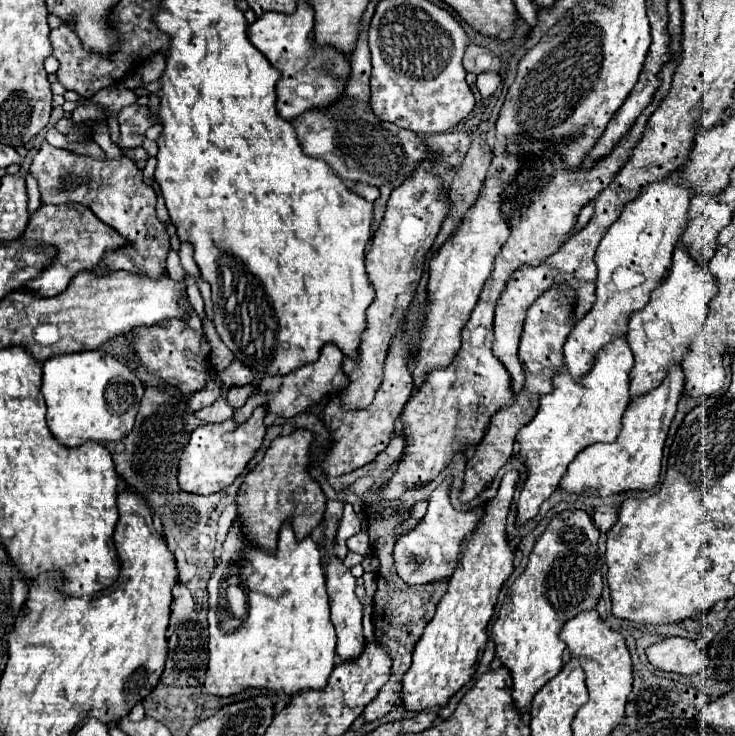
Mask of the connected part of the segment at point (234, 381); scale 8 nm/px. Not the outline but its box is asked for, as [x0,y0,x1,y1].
[221,360,253,386]

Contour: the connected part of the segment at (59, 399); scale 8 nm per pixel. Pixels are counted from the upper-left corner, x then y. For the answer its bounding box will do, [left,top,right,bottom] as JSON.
[43,350,143,446]

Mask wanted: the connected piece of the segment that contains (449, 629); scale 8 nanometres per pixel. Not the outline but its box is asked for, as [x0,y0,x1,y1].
[401,472,519,712]

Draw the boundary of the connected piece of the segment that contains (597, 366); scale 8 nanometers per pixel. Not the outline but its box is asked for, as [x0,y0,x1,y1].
[517,336,633,524]

